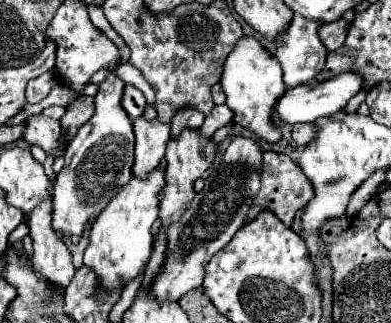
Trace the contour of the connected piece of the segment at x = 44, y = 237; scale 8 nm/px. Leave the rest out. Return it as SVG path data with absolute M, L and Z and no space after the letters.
M45 199L29 217L29 235L33 239L33 271L53 287L65 289L73 275L71 253L51 229L51 199Z

